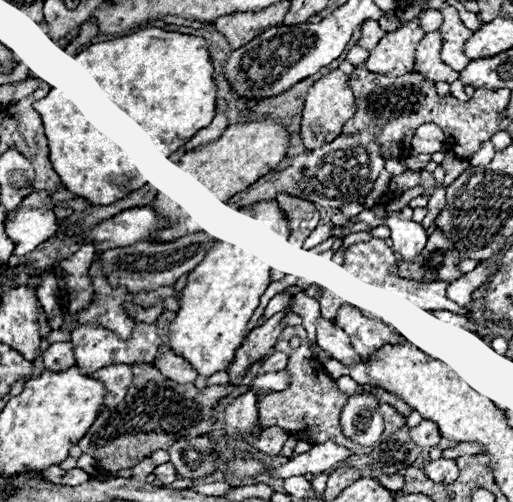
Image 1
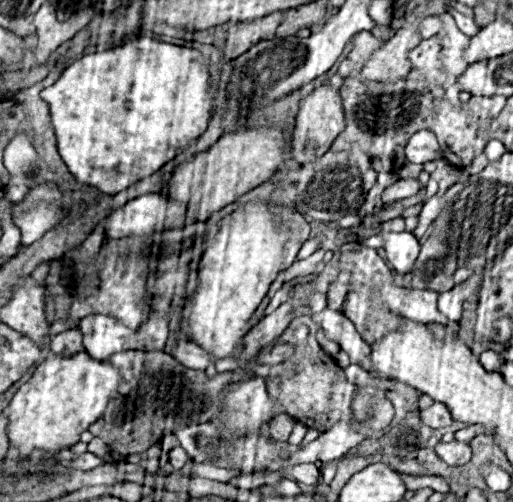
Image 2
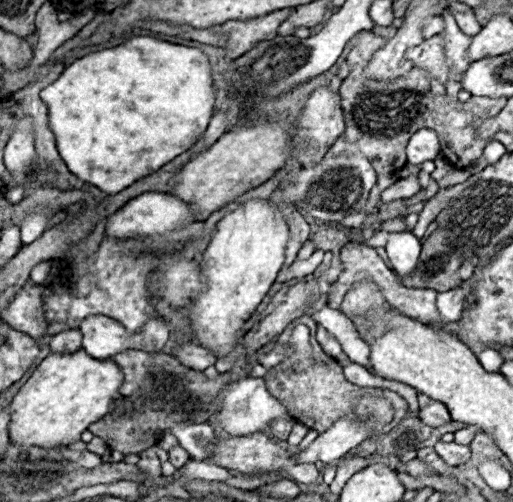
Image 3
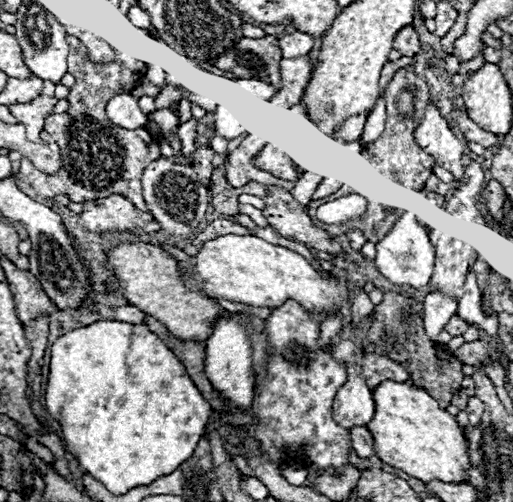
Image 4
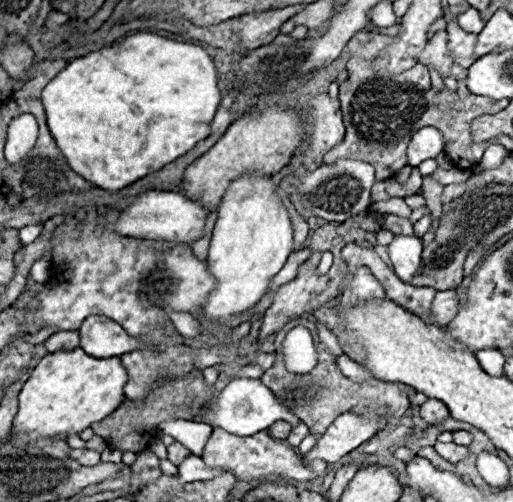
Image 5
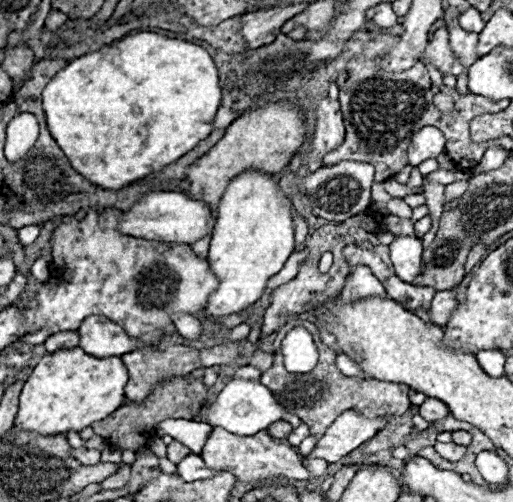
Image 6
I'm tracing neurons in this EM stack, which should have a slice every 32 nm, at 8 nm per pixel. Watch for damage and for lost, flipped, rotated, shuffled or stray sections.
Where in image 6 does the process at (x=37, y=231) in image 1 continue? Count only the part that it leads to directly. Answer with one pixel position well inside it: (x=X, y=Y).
(x=27, y=236)

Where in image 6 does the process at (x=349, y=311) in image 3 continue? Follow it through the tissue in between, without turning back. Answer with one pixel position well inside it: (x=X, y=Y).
(x=361, y=283)

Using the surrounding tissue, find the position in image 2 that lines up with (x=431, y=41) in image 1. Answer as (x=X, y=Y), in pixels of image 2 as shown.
(x=426, y=48)

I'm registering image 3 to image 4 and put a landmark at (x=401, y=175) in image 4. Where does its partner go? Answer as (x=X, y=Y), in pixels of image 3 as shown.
(x=308, y=397)

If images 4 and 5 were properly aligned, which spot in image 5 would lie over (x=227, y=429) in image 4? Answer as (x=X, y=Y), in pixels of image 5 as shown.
(x=92, y=208)

